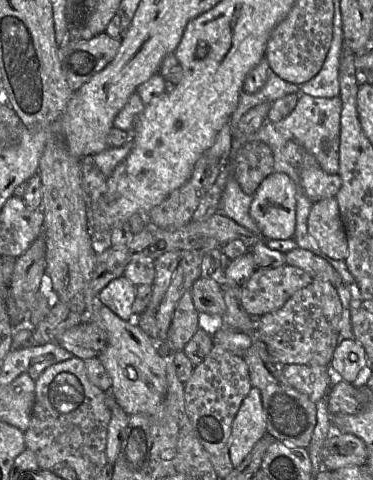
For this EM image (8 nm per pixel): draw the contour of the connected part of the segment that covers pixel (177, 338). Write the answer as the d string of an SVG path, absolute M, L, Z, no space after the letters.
M185 291L178 301L165 342L175 351L183 350L194 336L198 325L199 312L196 310L191 291Z

